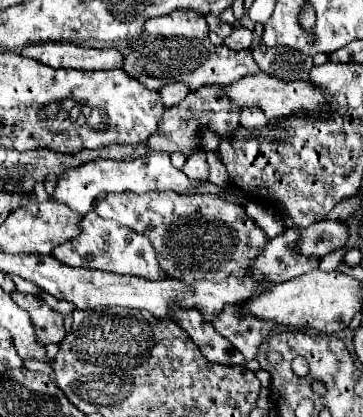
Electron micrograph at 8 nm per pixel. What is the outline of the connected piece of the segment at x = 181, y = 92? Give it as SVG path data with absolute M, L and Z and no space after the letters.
M171 82L169 86L161 88L161 98L167 106L179 104L187 94L189 94L189 86L185 86L183 82Z

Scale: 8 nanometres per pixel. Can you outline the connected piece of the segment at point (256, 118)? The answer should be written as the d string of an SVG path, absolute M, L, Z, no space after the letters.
M248 107L241 112L240 125L245 126L245 128L263 128L267 122L268 119L258 107Z

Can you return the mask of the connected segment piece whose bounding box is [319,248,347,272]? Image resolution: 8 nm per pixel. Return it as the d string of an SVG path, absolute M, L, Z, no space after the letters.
M341 248L341 250L337 250L337 252L333 252L333 254L327 254L325 258L321 258L319 260L319 268L321 270L325 270L325 272L331 272L331 270L335 270L337 266L339 266L339 262L343 260L343 256L345 256L345 248Z

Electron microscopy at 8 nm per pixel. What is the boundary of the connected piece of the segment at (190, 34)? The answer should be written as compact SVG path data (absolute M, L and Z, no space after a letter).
M175 10L161 18L151 18L145 24L145 30L149 34L157 34L163 38L205 38L209 34L209 26L205 16L193 12L193 10Z

